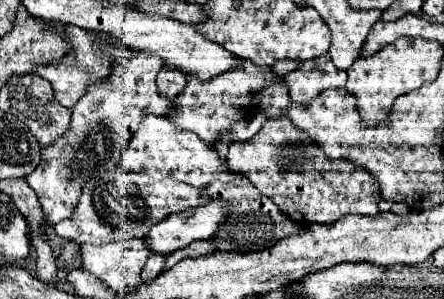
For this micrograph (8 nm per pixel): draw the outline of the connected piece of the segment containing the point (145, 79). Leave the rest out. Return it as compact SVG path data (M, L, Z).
M130 47L128 51L130 59L114 63L114 71L110 73L108 81L102 79L102 83L86 89L86 95L82 95L82 99L78 99L78 103L72 107L72 121L66 129L66 135L56 139L54 145L42 149L40 165L26 177L42 203L48 225L56 225L72 215L82 185L88 179L120 163L120 155L144 115L166 115L172 107L172 101L164 99L156 89L156 75L164 63L154 55L146 55L144 51L134 51Z

